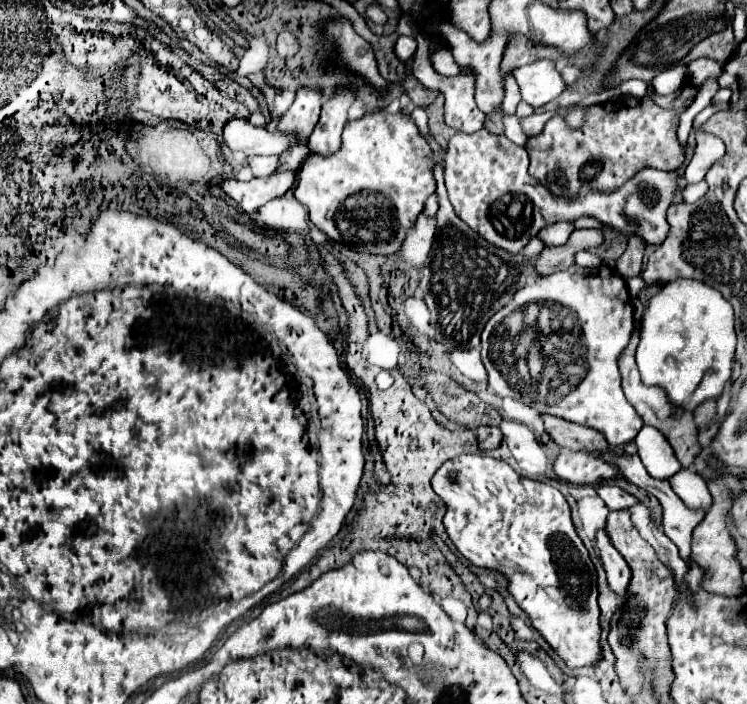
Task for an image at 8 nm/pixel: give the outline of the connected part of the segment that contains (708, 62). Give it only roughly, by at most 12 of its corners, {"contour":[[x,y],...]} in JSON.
{"contour":[[711,58],[689,64],[689,82],[701,86],[719,78],[723,64]]}

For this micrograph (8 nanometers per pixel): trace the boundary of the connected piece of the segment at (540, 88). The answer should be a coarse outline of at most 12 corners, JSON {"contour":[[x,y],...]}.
{"contour":[[537,60],[513,72],[533,108],[567,88],[555,62]]}

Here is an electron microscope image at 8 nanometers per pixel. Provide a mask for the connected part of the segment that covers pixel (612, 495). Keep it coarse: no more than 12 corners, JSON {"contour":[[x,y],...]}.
{"contour":[[601,484],[597,494],[609,510],[635,506],[633,494],[615,484]]}

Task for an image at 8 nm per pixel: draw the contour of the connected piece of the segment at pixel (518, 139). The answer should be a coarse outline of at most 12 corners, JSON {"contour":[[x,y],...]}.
{"contour":[[504,115],[505,136],[525,147],[528,137],[517,116]]}

